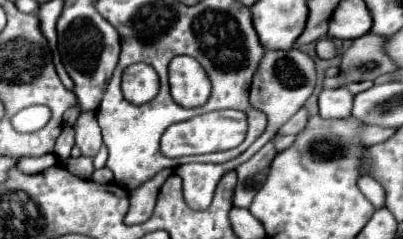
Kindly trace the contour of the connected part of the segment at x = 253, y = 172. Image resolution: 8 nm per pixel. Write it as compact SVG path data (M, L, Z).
M269 141L249 161L245 161L241 167L237 167L239 181L237 181L235 197L233 197L235 207L249 207L251 205L255 191L259 191L263 187L263 183L267 181L267 173L271 169L275 155L277 155L275 143Z

